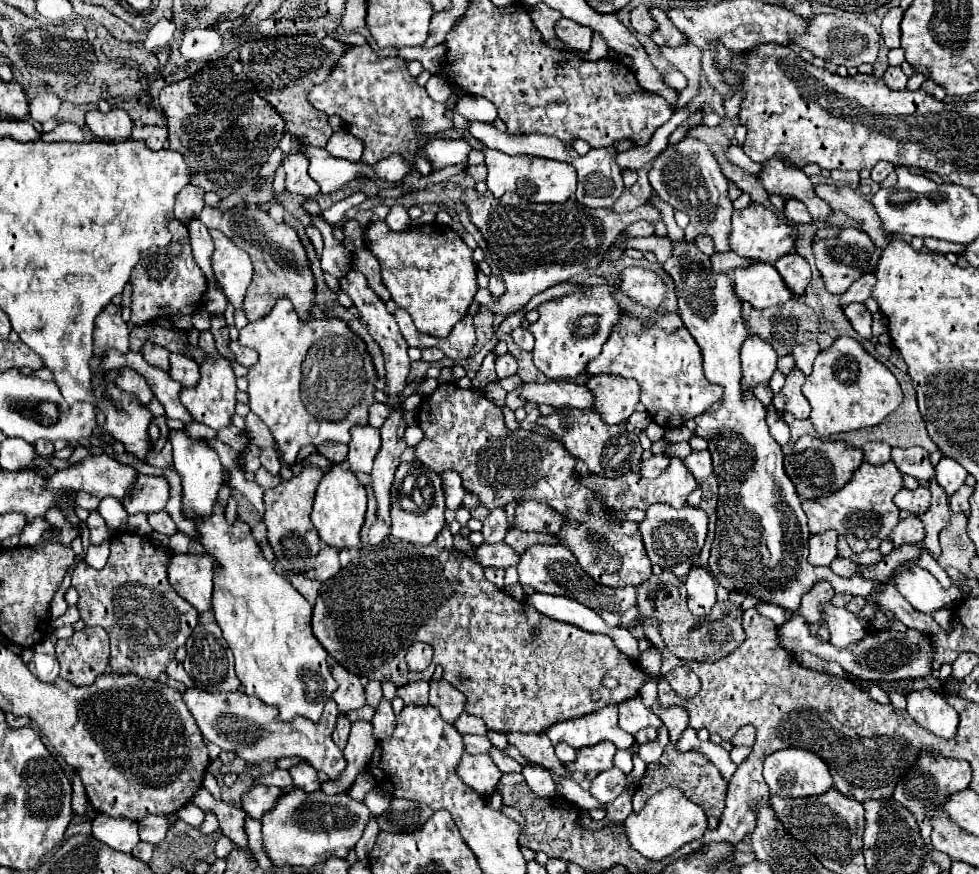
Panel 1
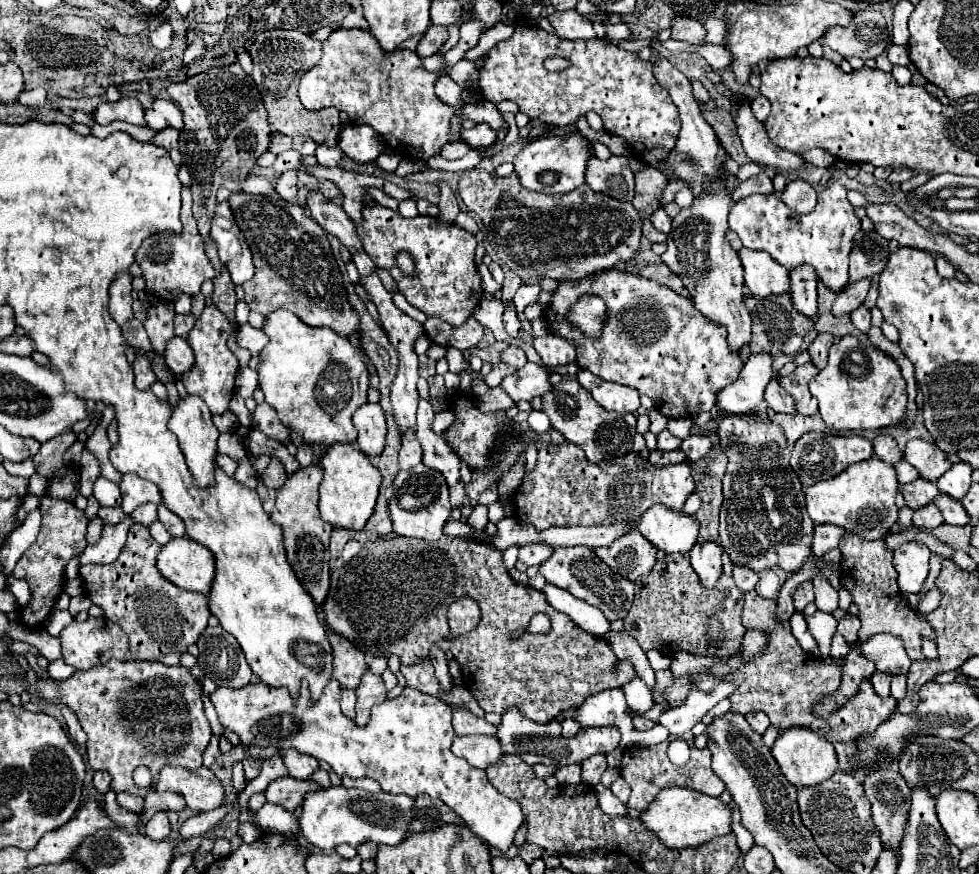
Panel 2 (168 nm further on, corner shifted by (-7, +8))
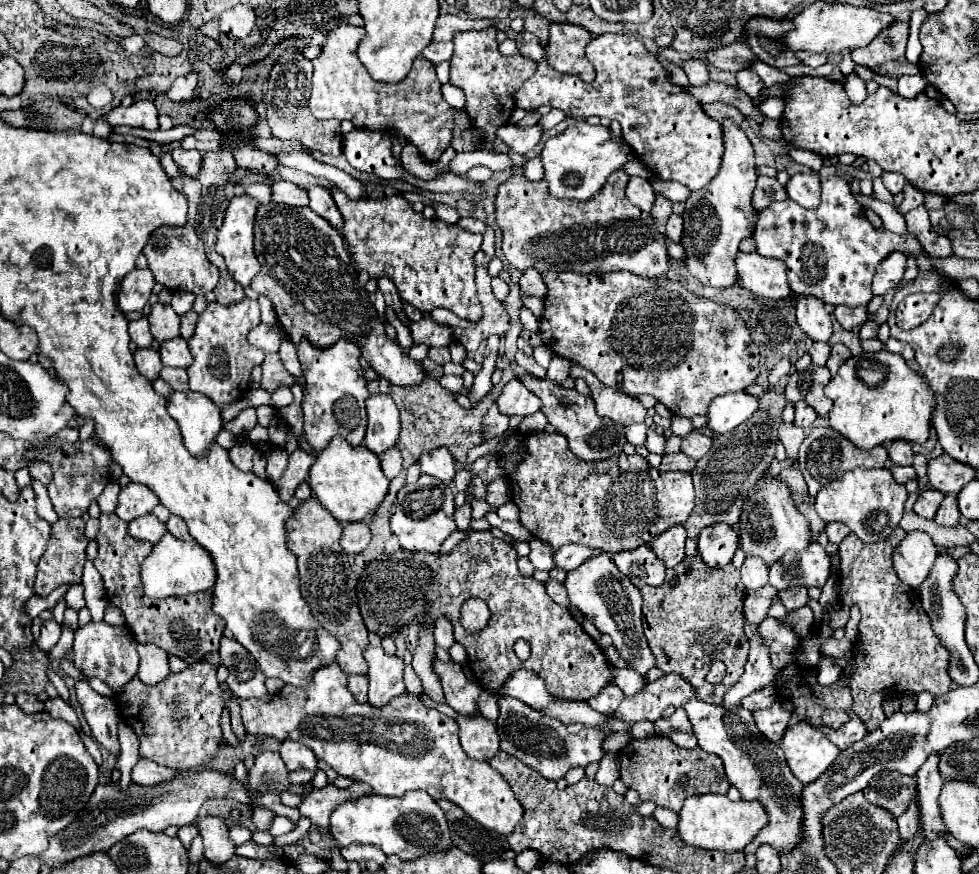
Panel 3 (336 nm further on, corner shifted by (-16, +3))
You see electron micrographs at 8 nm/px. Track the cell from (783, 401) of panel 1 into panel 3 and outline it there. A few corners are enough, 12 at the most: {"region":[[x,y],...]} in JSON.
{"region":[[826,366],[794,372],[784,388],[788,402],[804,400],[828,416],[832,400]]}

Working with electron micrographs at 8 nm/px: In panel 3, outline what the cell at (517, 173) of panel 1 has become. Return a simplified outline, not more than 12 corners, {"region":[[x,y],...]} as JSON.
{"region":[[578,120],[544,144],[554,198],[588,200],[636,154]]}

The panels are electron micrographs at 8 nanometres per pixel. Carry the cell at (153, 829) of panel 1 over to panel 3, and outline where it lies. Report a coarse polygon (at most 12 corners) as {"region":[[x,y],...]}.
{"region":[[84,678],[76,700],[96,742],[120,752],[120,716],[112,698],[96,694]]}

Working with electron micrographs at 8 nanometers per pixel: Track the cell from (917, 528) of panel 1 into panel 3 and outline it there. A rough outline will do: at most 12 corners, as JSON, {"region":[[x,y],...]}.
{"region":[[946,494],[934,517],[938,525],[958,525],[957,496]]}

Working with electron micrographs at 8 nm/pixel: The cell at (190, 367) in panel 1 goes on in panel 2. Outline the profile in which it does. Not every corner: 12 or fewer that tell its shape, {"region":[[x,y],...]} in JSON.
{"region":[[173,337],[163,353],[165,365],[187,373],[193,351],[185,339]]}

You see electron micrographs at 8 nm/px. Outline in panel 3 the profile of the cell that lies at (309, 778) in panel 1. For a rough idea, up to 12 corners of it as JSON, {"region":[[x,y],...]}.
{"region":[[292,740],[282,742],[288,770],[318,770],[314,752]]}

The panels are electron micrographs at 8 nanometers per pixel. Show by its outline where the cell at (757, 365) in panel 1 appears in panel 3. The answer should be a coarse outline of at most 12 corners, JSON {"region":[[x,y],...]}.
{"region":[[744,390],[716,396],[708,428],[730,432],[758,410]]}

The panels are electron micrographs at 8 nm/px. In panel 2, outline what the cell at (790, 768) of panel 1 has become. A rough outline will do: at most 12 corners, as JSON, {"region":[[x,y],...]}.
{"region":[[807,727],[785,729],[773,757],[797,789],[837,771],[831,743]]}

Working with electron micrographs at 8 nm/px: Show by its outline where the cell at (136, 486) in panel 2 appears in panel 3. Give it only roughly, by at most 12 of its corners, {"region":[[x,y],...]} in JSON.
{"region":[[130,482],[118,496],[116,516],[132,522],[160,504],[152,490]]}

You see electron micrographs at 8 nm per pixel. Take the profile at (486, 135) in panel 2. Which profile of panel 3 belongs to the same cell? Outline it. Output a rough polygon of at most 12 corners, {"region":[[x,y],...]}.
{"region":[[512,124],[496,130],[510,150],[530,152],[544,130],[540,126],[518,130]]}

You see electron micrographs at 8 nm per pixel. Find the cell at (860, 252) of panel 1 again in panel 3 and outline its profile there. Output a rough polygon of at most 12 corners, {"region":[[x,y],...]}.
{"region":[[902,252],[888,254],[872,280],[874,294],[896,288],[906,268]]}

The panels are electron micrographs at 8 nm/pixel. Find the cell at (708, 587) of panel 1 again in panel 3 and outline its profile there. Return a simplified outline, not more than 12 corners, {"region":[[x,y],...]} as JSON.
{"region":[[724,524],[698,536],[698,554],[710,568],[730,564],[738,534]]}

